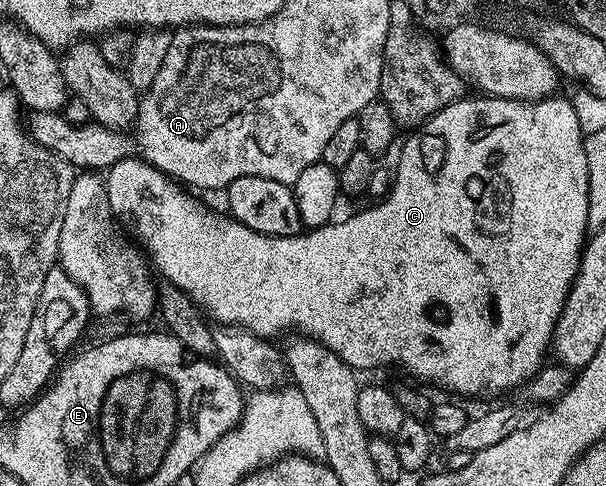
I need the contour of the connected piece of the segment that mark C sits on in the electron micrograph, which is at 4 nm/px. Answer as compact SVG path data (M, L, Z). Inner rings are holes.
M552 95L540 101L514 101L504 97L471 96L475 97L464 96L437 111L408 136L412 137L407 142L402 142L400 162L393 172L391 190L387 196L378 203L371 203L375 205L368 209L353 214L348 221L336 220L310 231L300 231L296 237L270 237L245 227L230 215L222 212L210 213L201 202L190 197L192 194L180 182L135 155L124 155L106 170L105 184L111 214L140 246L147 245L150 264L157 273L159 268L158 276L185 291L185 295L212 322L219 325L238 325L240 329L248 329L254 337L264 339L276 339L282 333L296 329L296 334L310 337L312 341L320 341L356 371L375 369L378 365L395 365L400 361L413 376L420 377L423 381L432 381L433 384L448 389L451 392L448 394L458 395L460 398L491 397L494 393L507 393L515 388L518 390L544 367L543 356L546 353L548 356L552 348L555 324L565 307L567 293L579 270L579 258L585 244L589 219L589 167L586 166L583 146L585 134L578 123L577 111L567 97ZM434 305L443 308L443 321L431 317L431 308Z

